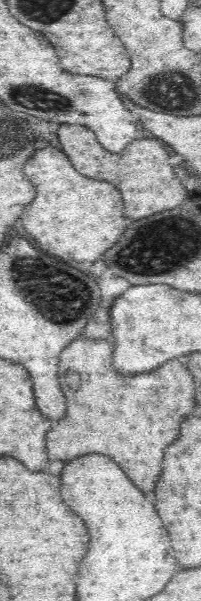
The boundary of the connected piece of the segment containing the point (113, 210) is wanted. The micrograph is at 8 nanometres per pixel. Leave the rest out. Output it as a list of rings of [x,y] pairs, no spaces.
[[[44,147],[24,165],[26,177],[36,187],[36,199],[24,209],[22,223],[40,249],[64,261],[96,261],[126,231],[120,191],[107,181],[83,176],[56,147]]]

